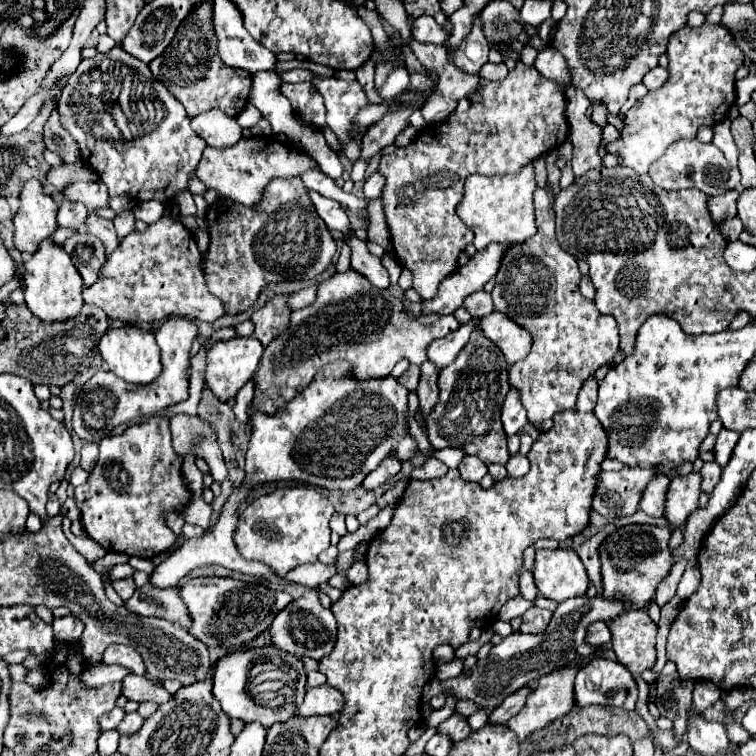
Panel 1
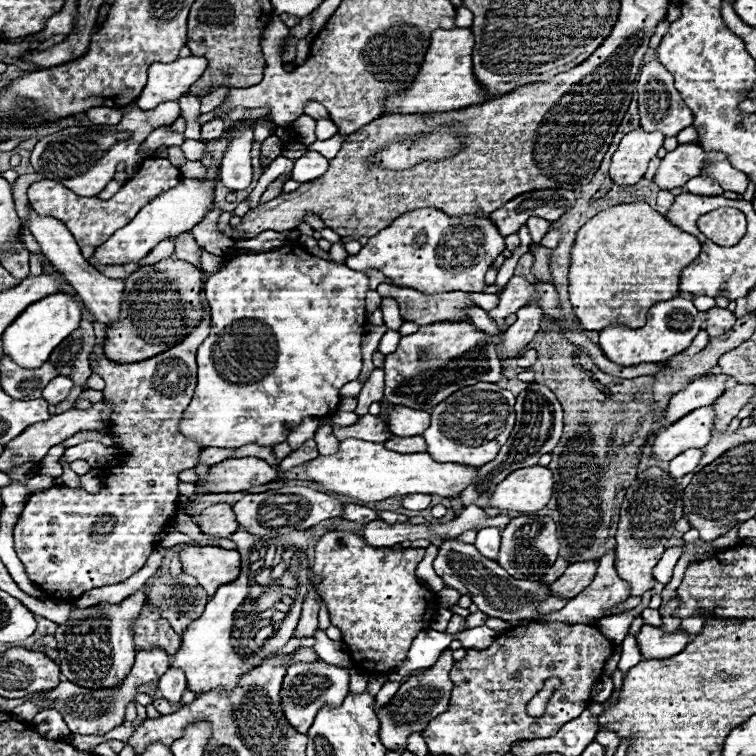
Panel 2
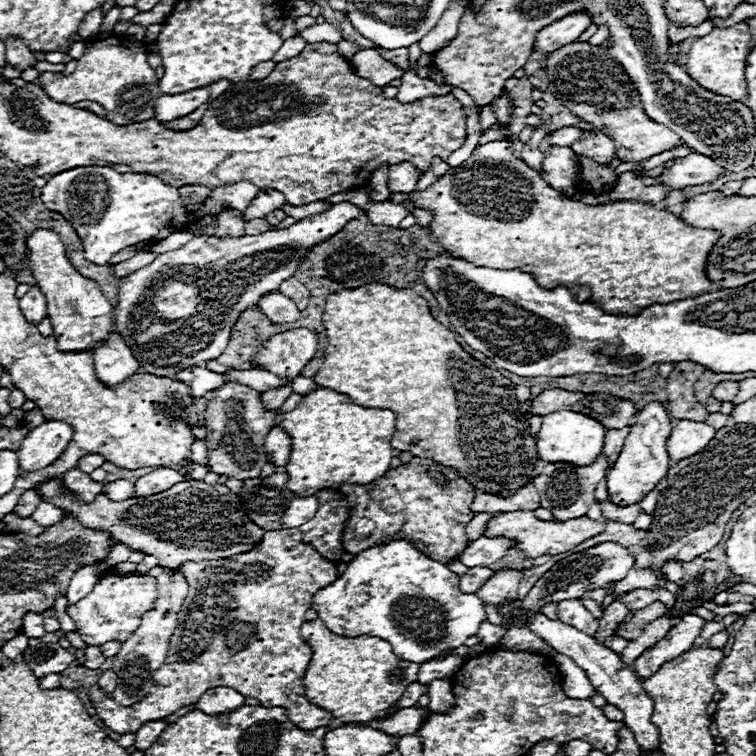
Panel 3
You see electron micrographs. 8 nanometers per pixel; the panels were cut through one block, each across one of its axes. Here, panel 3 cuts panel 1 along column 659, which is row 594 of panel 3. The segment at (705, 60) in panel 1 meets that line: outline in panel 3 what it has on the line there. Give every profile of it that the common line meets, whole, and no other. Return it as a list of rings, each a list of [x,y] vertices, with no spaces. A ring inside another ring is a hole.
[[[106,574],[100,582],[96,582],[90,596],[82,598],[80,604],[68,606],[68,614],[76,622],[76,632],[88,646],[102,646],[112,640],[126,642],[140,626],[142,616],[154,608],[156,598],[158,598],[158,586],[156,578],[152,576]]]

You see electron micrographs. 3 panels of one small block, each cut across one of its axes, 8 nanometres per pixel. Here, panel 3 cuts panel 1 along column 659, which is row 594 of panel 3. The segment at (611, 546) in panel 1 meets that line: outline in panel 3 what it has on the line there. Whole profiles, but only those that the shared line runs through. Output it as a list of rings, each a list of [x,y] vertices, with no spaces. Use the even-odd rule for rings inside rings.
[[[614,542],[598,544],[590,550],[576,552],[572,556],[556,562],[534,584],[534,588],[524,596],[520,606],[524,612],[542,612],[542,604],[548,604],[548,602],[558,604],[560,600],[568,600],[568,598],[582,598],[590,590],[606,588],[612,582],[620,582],[622,578],[626,578],[626,574],[632,566],[634,566],[634,556],[630,552],[626,552],[626,548],[622,548],[620,544],[614,544]]]

